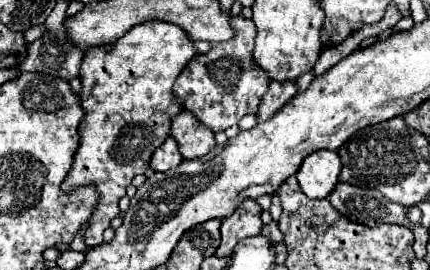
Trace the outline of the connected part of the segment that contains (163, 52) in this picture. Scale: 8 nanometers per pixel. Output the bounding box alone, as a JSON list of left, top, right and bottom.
[62,22,196,248]

